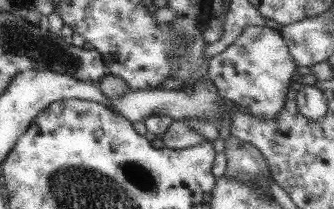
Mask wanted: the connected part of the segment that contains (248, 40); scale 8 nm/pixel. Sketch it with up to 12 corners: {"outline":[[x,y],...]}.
{"outline":[[245,27],[210,57],[228,105],[273,119],[297,64],[278,29]]}

